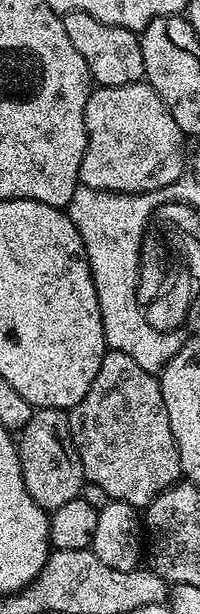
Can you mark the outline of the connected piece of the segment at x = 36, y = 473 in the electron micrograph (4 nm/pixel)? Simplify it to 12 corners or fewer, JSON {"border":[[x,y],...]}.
{"border":[[38,408],[16,441],[39,507],[78,499],[85,471],[63,408]]}

